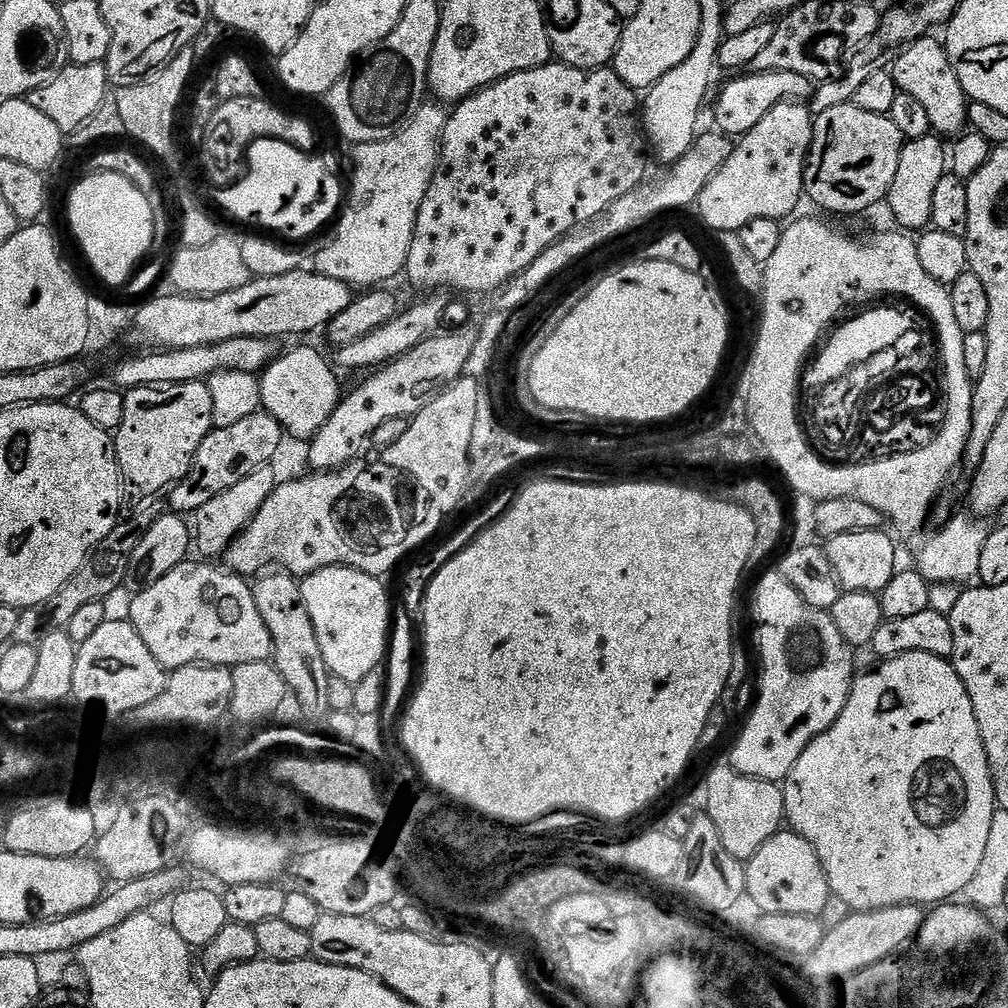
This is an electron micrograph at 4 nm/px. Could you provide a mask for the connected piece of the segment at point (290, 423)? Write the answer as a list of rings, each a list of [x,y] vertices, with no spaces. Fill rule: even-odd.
[[[296,348],[293,352],[277,355],[276,359],[259,373],[260,402],[263,411],[271,414],[280,425],[284,427],[285,433],[296,440],[311,441],[312,437],[326,426],[326,418],[334,414],[334,410],[340,404],[342,391],[340,392],[340,380],[336,377],[337,369],[316,348]]]

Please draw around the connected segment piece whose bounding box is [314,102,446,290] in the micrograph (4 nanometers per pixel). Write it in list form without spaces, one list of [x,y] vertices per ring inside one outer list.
[[[425,102],[389,140],[355,145],[353,152],[356,153],[352,156],[352,193],[348,196],[348,205],[342,208],[335,221],[336,233],[332,241],[316,256],[315,271],[321,272],[326,278],[338,278],[338,282],[356,290],[383,285],[383,280],[392,280],[404,272],[410,238],[414,238],[418,206],[422,206],[422,198],[426,198],[426,190],[430,190],[430,182],[436,173],[436,162],[440,158],[440,135],[444,132],[446,112],[439,107],[443,108],[439,103]]]

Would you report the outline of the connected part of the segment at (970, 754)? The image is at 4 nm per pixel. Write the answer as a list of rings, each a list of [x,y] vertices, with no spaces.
[[[911,652],[901,656],[889,656],[876,668],[876,672],[868,672],[865,676],[857,675],[852,682],[852,693],[842,706],[842,714],[806,750],[802,750],[802,758],[794,762],[794,770],[782,782],[784,789],[784,819],[787,827],[797,832],[814,850],[820,859],[822,870],[828,879],[828,890],[836,896],[852,912],[873,912],[890,906],[918,904],[935,906],[959,897],[965,886],[974,878],[978,866],[982,866],[982,857],[986,855],[986,841],[990,838],[990,826],[994,823],[994,814],[998,810],[996,791],[992,785],[992,771],[986,758],[986,750],[982,746],[982,734],[978,734],[978,718],[974,718],[974,702],[970,702],[970,694],[966,694],[966,686],[962,686],[962,678],[958,678],[956,667],[951,659]]]

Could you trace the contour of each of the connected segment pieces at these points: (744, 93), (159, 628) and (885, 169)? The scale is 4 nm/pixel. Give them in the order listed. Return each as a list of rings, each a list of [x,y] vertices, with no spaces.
[[[752,72],[740,74],[737,80],[732,80],[720,92],[716,100],[715,127],[729,138],[739,138],[754,130],[774,106],[785,102],[804,102],[814,91],[813,81],[807,80],[802,74],[789,72]]]
[[[185,562],[174,566],[166,578],[158,578],[148,588],[139,589],[126,613],[127,619],[138,630],[138,638],[146,642],[150,654],[165,670],[185,668],[191,664],[214,664],[217,666],[235,666],[250,662],[271,661],[272,635],[266,630],[258,606],[254,606],[252,584],[245,577],[236,575],[227,567],[216,562]]]
[[[854,103],[834,106],[834,110],[826,110],[826,114],[815,117],[812,122],[812,145],[808,151],[808,165],[804,168],[804,196],[812,199],[820,208],[825,208],[828,212],[837,212],[840,216],[852,216],[855,212],[864,212],[867,208],[872,208],[876,203],[883,201],[888,195],[890,186],[894,182],[894,174],[898,174],[898,158],[902,154],[906,141],[904,135],[894,126],[891,118],[882,114],[870,114],[870,110],[858,110]]]

